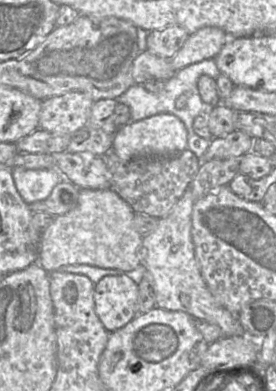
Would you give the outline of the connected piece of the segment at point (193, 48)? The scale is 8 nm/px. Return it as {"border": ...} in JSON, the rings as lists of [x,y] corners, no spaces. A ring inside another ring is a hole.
{"border":[[[208,26],[189,34],[183,46],[170,59],[172,68],[179,71],[190,64],[217,56],[229,36],[220,28]]]}

